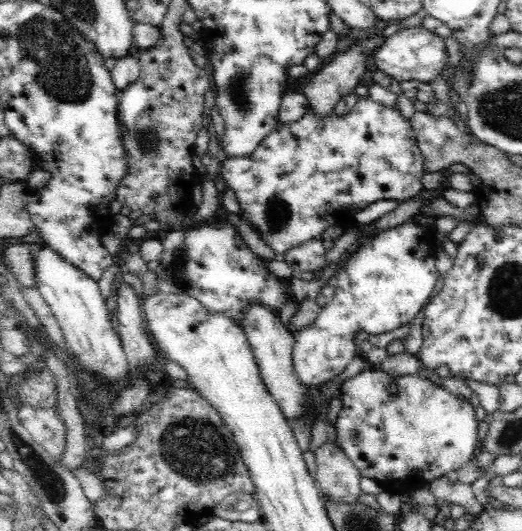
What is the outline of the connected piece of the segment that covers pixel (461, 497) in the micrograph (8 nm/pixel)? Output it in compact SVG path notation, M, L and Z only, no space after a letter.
M447 475L436 478L427 485L426 489L434 494L438 502L445 500L454 505L459 505L462 513L477 515L484 510L483 505L476 500L470 484L452 482Z

